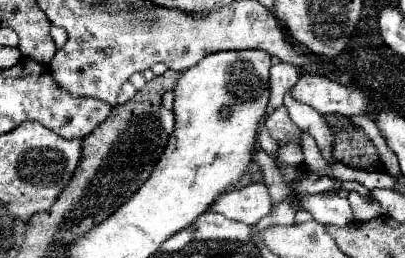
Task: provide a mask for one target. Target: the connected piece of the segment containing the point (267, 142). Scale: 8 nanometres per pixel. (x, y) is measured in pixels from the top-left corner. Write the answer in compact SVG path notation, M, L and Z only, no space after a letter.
M262 125L262 129L260 129L260 147L276 161L276 149L278 149L278 147L276 147L276 141L268 135L268 131L266 131L264 125Z

